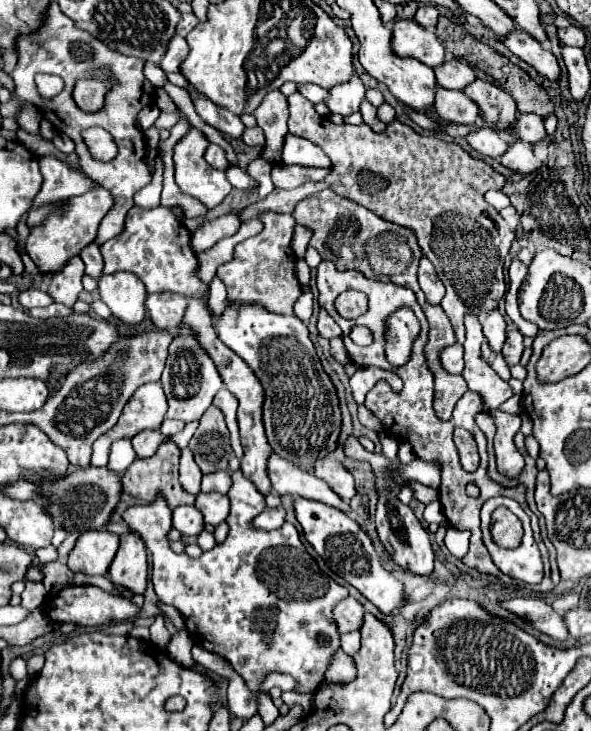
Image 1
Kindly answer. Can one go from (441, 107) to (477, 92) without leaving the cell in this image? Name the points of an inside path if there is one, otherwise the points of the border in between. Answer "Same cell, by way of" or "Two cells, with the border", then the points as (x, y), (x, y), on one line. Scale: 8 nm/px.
Two cells, with the border (464, 91), (464, 94), (468, 96), (468, 98), (470, 98), (472, 102), (475, 102), (477, 105), (479, 105), (479, 113), (482, 116), (484, 126)

